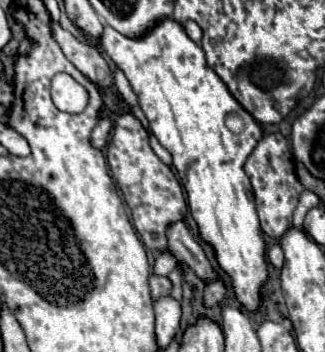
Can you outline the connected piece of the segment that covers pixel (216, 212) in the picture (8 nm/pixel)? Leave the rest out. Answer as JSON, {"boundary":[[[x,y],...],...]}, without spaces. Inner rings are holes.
{"boundary":[[[159,19],[147,33],[135,39],[105,25],[101,45],[129,79],[151,133],[171,153],[173,167],[187,191],[189,211],[199,225],[201,237],[213,245],[219,265],[233,279],[237,299],[247,309],[257,309],[259,289],[267,281],[265,241],[243,163],[263,137],[261,127],[233,99],[217,73],[207,67],[201,45],[191,41],[185,27],[175,19]],[[231,113],[243,119],[239,133],[227,127]]]}

